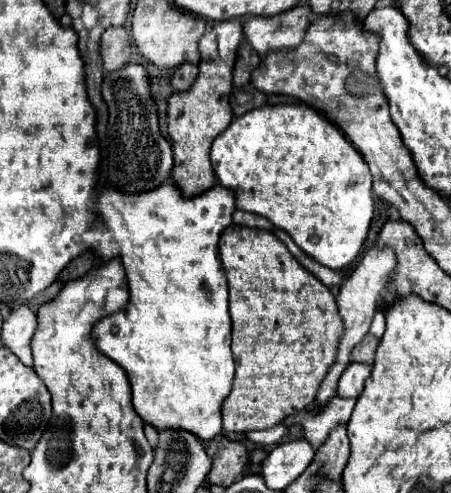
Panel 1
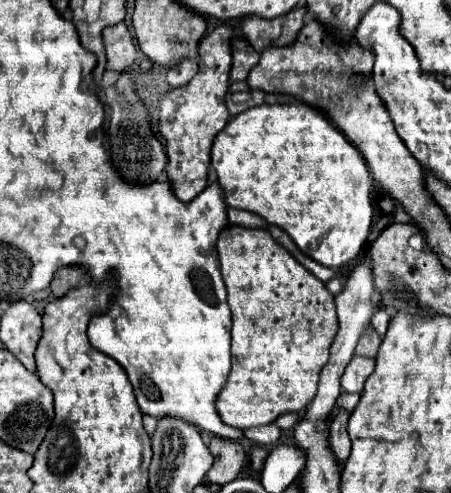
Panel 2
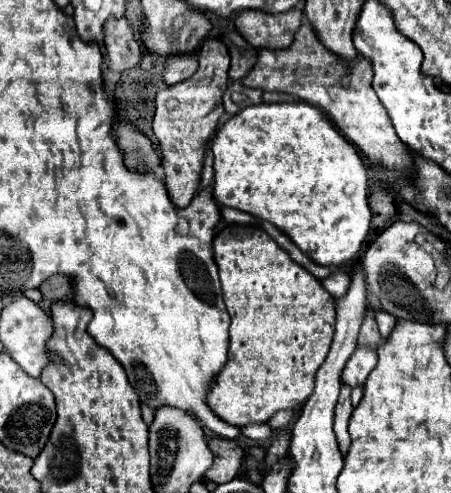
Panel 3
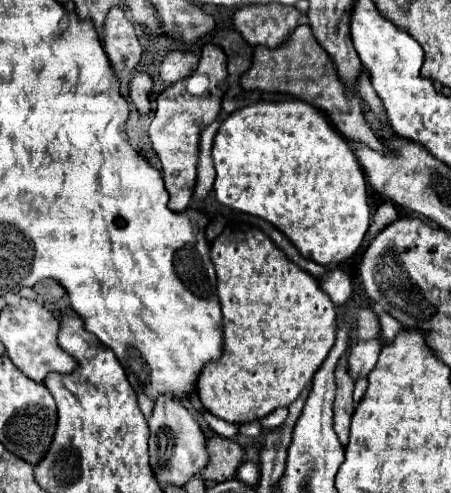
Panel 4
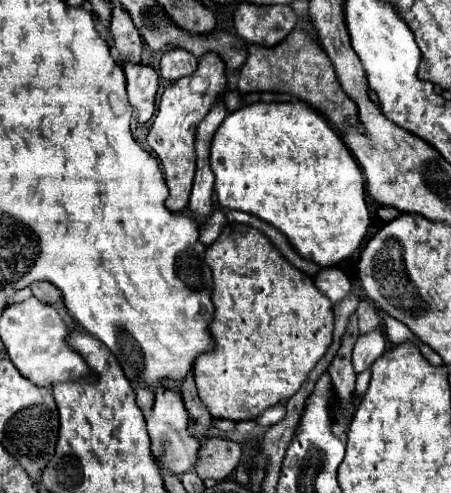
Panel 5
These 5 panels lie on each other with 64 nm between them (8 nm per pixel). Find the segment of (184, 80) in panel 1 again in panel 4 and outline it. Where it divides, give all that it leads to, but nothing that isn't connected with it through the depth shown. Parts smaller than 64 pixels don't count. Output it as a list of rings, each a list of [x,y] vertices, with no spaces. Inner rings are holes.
[[[172,50],[164,56],[160,64],[160,78],[166,84],[174,84],[182,78],[188,78],[196,72],[198,56],[194,52],[184,52],[184,50]]]

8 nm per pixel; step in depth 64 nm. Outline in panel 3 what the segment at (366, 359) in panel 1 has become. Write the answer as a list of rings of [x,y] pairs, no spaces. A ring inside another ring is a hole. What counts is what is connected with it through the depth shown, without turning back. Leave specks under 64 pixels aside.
[[[368,310],[364,316],[364,324],[360,328],[358,334],[358,344],[360,346],[370,346],[370,348],[378,348],[378,344],[382,342],[382,336],[378,332],[378,324],[374,320],[374,314]]]

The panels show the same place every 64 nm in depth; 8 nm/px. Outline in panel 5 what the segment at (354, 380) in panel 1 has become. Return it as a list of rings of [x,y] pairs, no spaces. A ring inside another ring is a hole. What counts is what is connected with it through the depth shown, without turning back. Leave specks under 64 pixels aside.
[[[372,330],[366,334],[360,334],[352,352],[352,364],[356,372],[366,370],[376,362],[378,356],[382,356],[386,350],[386,338],[380,330]]]

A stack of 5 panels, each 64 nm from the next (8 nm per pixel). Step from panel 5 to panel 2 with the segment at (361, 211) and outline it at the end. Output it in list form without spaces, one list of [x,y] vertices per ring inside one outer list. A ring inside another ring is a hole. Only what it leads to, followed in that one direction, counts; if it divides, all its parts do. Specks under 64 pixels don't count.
[[[262,104],[232,116],[212,144],[212,166],[230,208],[240,208],[276,224],[296,246],[328,268],[340,268],[362,250],[372,222],[372,176],[360,152],[310,104]]]

